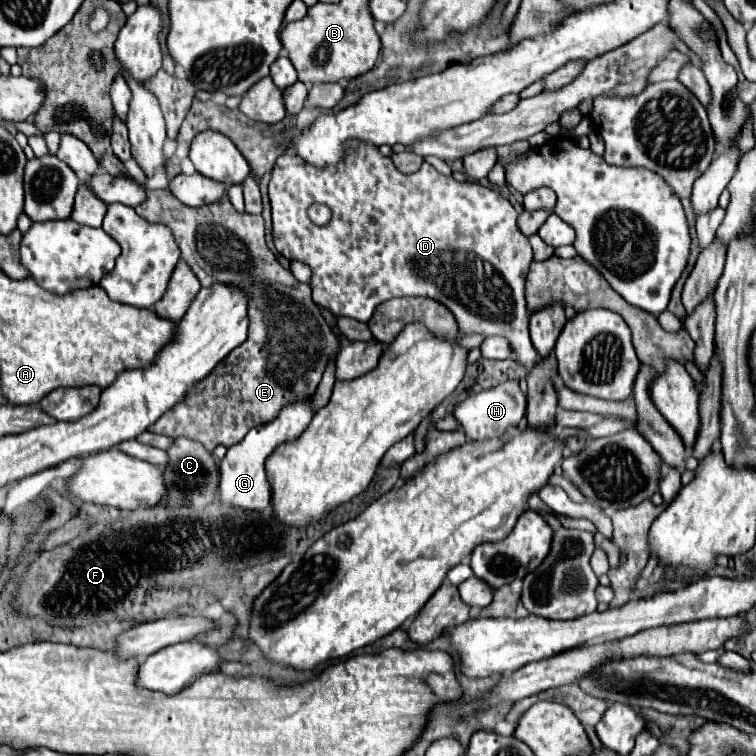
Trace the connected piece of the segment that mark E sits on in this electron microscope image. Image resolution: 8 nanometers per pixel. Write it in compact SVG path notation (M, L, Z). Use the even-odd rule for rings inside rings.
M133 158L123 164L146 191L147 199L135 207L137 215L151 223L171 227L179 249L183 249L181 259L197 275L201 287L209 287L211 283L233 285L243 289L249 301L247 341L239 345L239 351L231 351L231 355L191 391L185 403L179 403L175 411L167 411L167 415L159 417L151 431L171 439L195 439L209 451L217 445L231 447L239 443L249 429L275 419L283 407L309 399L321 383L325 367L337 357L341 343L321 309L313 303L311 287L299 283L267 247L265 221L261 215L237 213L227 193L211 205L187 207L169 193L166 166L149 178Z

